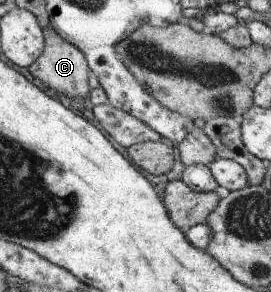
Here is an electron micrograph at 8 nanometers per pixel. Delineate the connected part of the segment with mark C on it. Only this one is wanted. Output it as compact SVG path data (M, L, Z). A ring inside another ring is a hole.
M52 27L44 30L46 35L46 45L43 49L43 54L36 61L28 66L28 71L40 79L44 85L51 87L54 91L66 95L73 104L87 104L88 100L88 71L91 70L87 62L87 56L83 54L75 45L68 43L57 31Z

